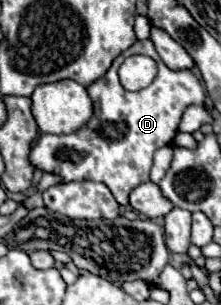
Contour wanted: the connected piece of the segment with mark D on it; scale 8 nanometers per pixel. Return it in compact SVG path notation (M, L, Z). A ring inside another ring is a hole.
M145 39L145 41L135 41L127 51L123 51L113 61L113 65L105 73L105 77L91 83L87 87L87 91L89 91L89 97L93 99L93 117L75 133L69 133L69 135L39 135L35 145L31 147L29 161L35 169L39 169L43 173L59 175L61 183L71 183L71 181L99 181L99 183L105 183L109 187L109 191L113 193L113 197L117 199L117 203L127 207L131 191L135 187L139 187L141 183L149 181L149 169L151 169L151 163L153 163L155 149L159 149L163 145L171 145L185 107L203 105L203 99L205 99L203 87L191 71L169 71L165 67L165 63L161 63L151 39ZM135 53L149 55L151 59L155 59L157 67L159 67L159 73L157 73L155 81L149 87L133 93L133 91L123 89L123 85L119 83L119 77L117 77L117 69L123 63L125 57L135 55Z

